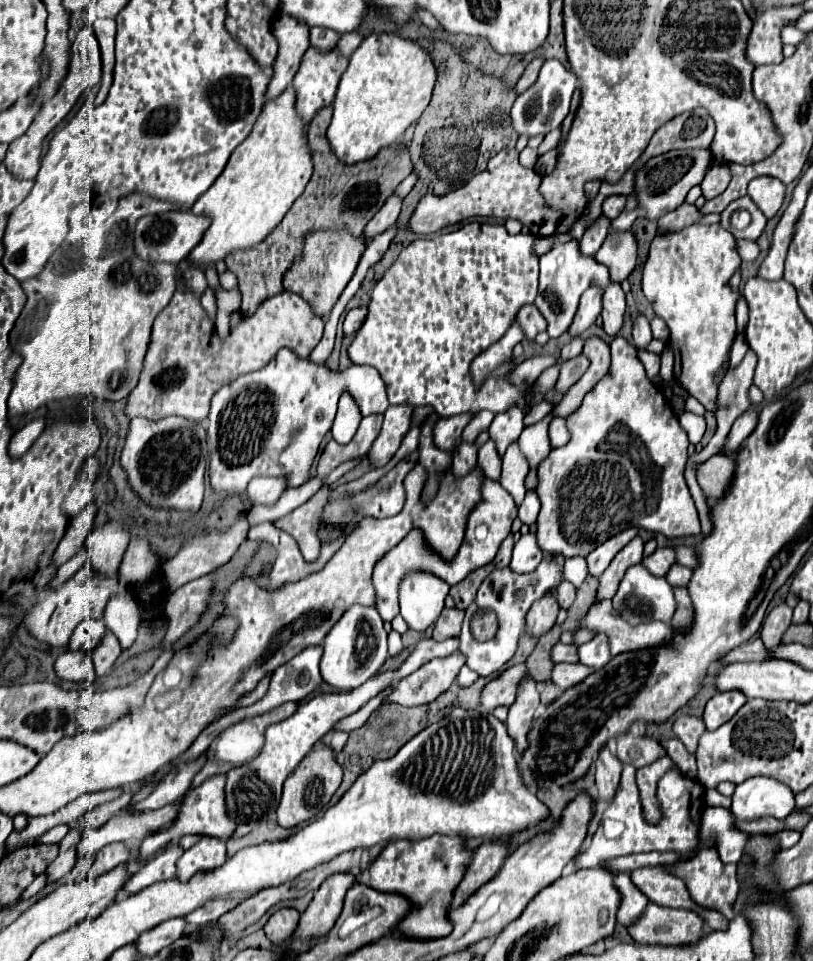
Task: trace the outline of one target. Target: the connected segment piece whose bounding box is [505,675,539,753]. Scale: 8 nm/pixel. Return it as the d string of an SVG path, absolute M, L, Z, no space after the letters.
M525 675L519 683L519 691L517 691L517 699L515 703L509 707L509 717L507 717L507 729L509 735L517 741L517 749L519 753L527 747L527 733L531 729L533 723L533 713L539 705L539 689L537 683L531 675Z

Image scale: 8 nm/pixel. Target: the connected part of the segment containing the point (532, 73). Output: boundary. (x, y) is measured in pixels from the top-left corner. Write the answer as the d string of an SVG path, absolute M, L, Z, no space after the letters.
M533 59L533 61L531 61L531 65L527 65L525 73L521 75L521 79L519 79L519 81L517 81L517 85L515 85L517 95L519 95L519 93L523 93L523 91L527 91L527 89L537 81L537 75L539 75L541 65L543 65L543 59Z

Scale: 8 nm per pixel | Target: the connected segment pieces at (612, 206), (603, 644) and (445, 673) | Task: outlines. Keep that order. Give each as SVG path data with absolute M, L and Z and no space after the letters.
M611 195L611 199L603 201L603 215L607 215L609 219L615 219L623 211L625 201L627 201L625 195Z
M595 635L591 641L579 645L577 651L579 651L579 661L595 669L601 669L611 659L605 635Z
M459 651L449 657L433 659L419 667L419 671L407 675L395 685L395 691L389 695L389 703L399 703L405 707L427 705L435 701L443 691L449 689L459 669L465 665L465 659Z

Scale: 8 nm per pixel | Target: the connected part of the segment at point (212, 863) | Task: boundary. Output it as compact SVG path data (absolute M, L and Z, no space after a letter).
M201 837L177 861L177 877L181 881L185 881L201 869L213 869L213 867L223 865L225 859L227 859L227 855L225 855L225 841L223 839Z

